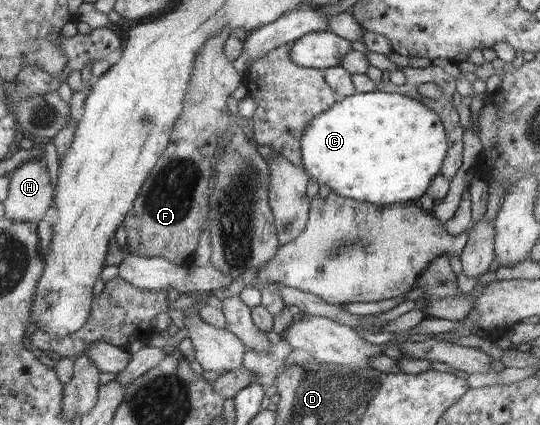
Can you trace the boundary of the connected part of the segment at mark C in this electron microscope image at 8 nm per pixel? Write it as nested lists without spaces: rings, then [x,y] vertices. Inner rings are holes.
[[[370,92],[370,93],[356,93],[354,96],[346,96],[342,102],[326,110],[324,114],[318,114],[308,126],[306,126],[305,136],[302,137],[302,164],[303,169],[318,182],[318,184],[326,184],[331,192],[340,194],[346,198],[358,199],[360,202],[369,204],[392,205],[397,203],[404,203],[420,199],[420,197],[427,192],[432,180],[437,176],[438,170],[442,168],[442,162],[446,158],[448,152],[448,143],[444,124],[438,117],[436,112],[428,109],[428,107],[420,104],[415,99],[402,96],[400,94],[388,94],[386,92]]]

